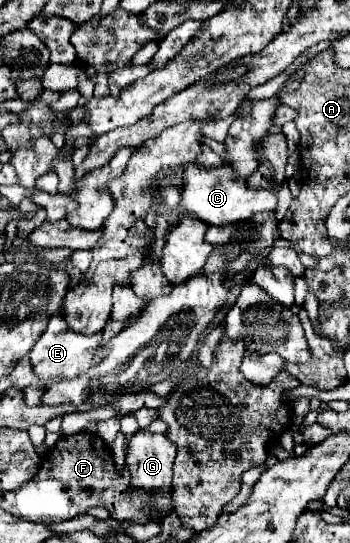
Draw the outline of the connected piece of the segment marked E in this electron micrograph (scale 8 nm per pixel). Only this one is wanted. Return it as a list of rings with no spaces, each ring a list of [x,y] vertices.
[[[55,314],[55,318],[51,318],[47,330],[41,334],[39,342],[33,346],[33,350],[29,354],[29,362],[31,362],[33,374],[45,386],[49,386],[55,378],[59,378],[59,380],[73,378],[77,374],[83,374],[83,370],[89,370],[91,366],[95,366],[95,362],[99,360],[97,352],[101,352],[103,348],[105,346],[103,346],[103,340],[101,340],[101,332],[97,332],[93,336],[77,334],[77,332],[67,328],[67,324],[61,318],[61,314]]]

